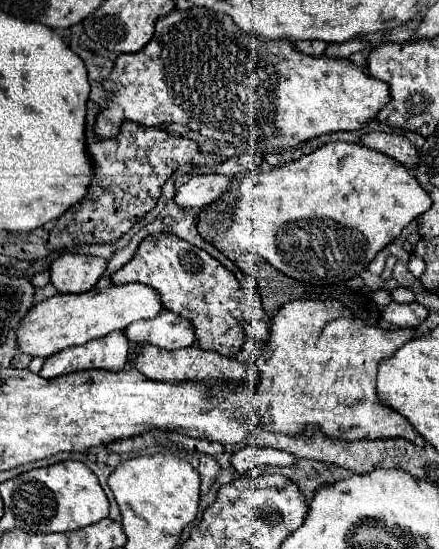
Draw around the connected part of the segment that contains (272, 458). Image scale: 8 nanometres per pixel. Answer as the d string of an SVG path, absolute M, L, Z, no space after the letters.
M246 445L238 449L232 457L232 465L236 471L246 473L248 469L256 465L278 465L278 467L288 467L294 465L296 459L292 455L286 455L286 451L270 449L270 447L258 447L258 445Z

